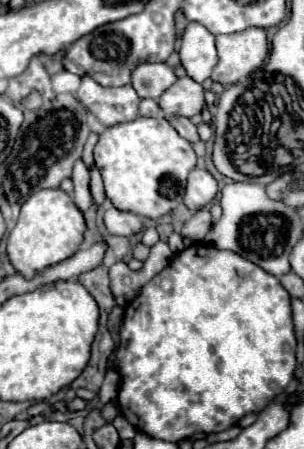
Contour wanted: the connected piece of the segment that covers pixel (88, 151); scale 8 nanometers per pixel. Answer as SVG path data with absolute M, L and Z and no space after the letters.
M90 133L88 141L86 141L86 145L84 145L82 161L84 161L88 167L92 167L92 165L94 165L94 159L92 159L92 149L94 149L94 145L96 145L96 141L98 141L98 133Z

